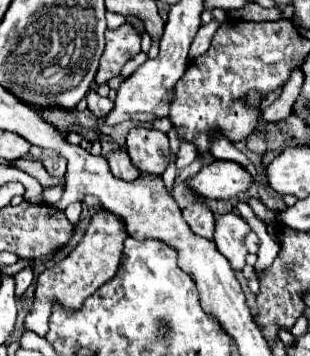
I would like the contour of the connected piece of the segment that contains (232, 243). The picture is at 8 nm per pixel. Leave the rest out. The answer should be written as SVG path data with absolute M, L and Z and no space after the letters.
M227 212L227 214L217 216L217 220L215 220L213 236L215 236L217 250L223 252L223 256L231 262L231 266L235 270L243 270L245 266L247 250L243 246L243 238L249 232L251 232L249 224L239 214Z

